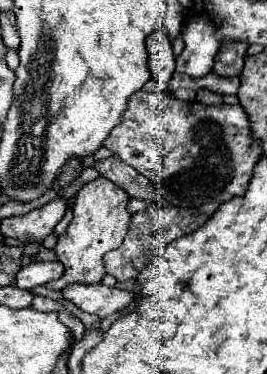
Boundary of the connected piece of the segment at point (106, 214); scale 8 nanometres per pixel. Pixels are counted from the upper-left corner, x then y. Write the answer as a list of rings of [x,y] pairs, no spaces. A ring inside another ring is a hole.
[[[108,178],[90,180],[78,190],[74,206],[72,206],[72,212],[74,212],[72,222],[70,222],[66,234],[58,236],[58,242],[54,248],[58,260],[64,264],[66,272],[62,278],[48,282],[46,284],[48,288],[60,290],[66,284],[74,284],[74,282],[98,284],[102,280],[102,276],[106,274],[104,254],[114,250],[116,246],[120,246],[128,232],[128,224],[132,218],[132,214],[128,212],[128,202],[130,202],[130,196],[120,186],[110,182]]]

